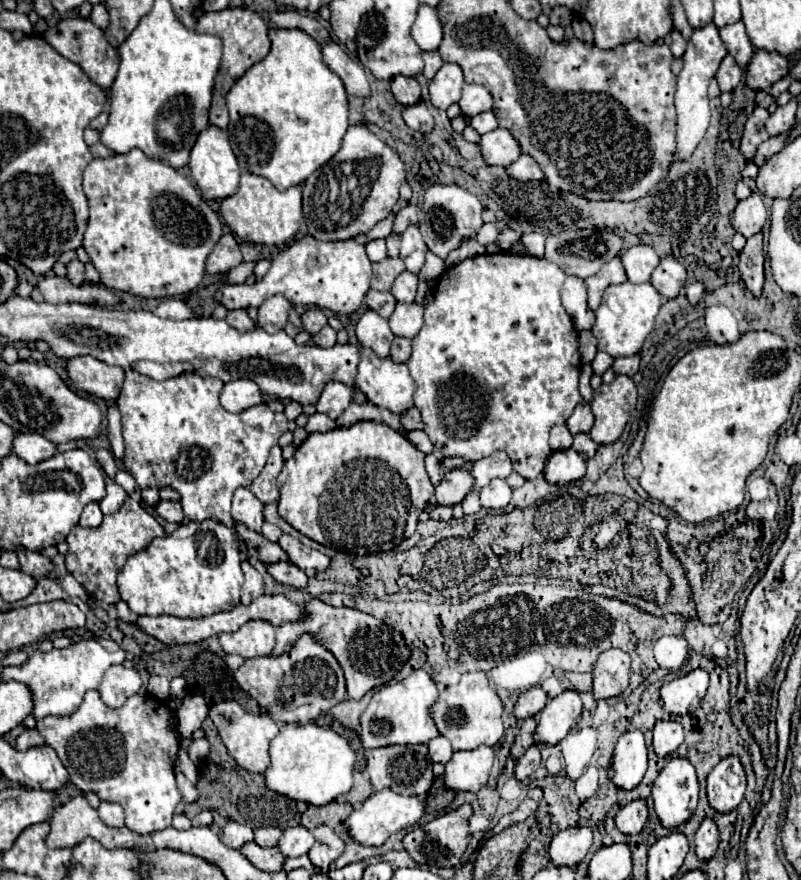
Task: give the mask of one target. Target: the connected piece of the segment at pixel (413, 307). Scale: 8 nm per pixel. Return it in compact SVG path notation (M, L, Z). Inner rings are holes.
M396 304L396 310L388 318L390 330L396 336L404 338L414 338L418 330L422 328L422 312L424 308L420 304Z

